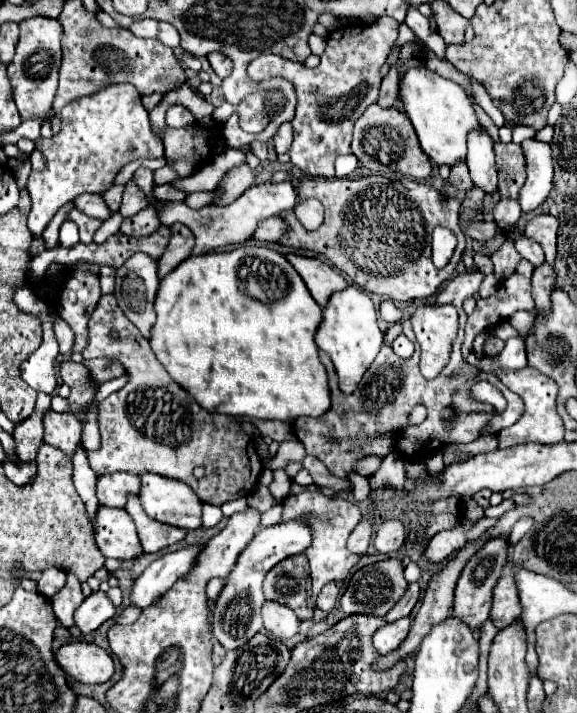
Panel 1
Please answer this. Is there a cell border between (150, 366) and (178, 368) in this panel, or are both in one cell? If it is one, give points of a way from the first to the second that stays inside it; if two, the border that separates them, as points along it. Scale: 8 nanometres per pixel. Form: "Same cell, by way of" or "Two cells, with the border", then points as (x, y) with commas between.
Two cells, with the border (150, 341), (157, 360), (165, 367), (169, 376), (197, 401), (197, 404), (200, 404), (209, 412), (218, 412), (219, 414), (226, 414), (235, 418)

